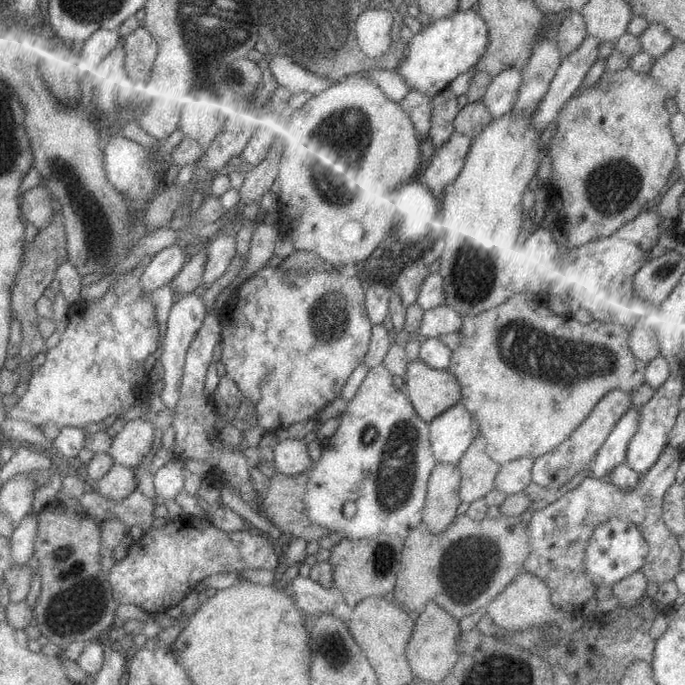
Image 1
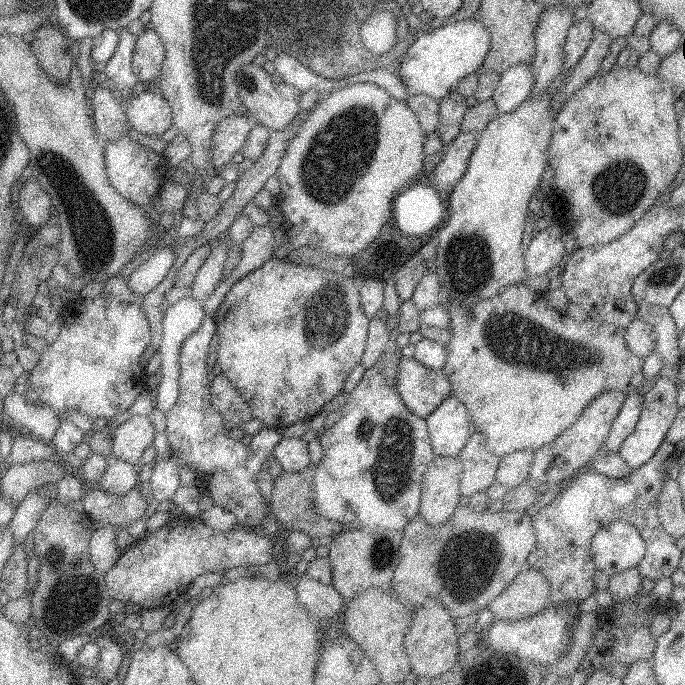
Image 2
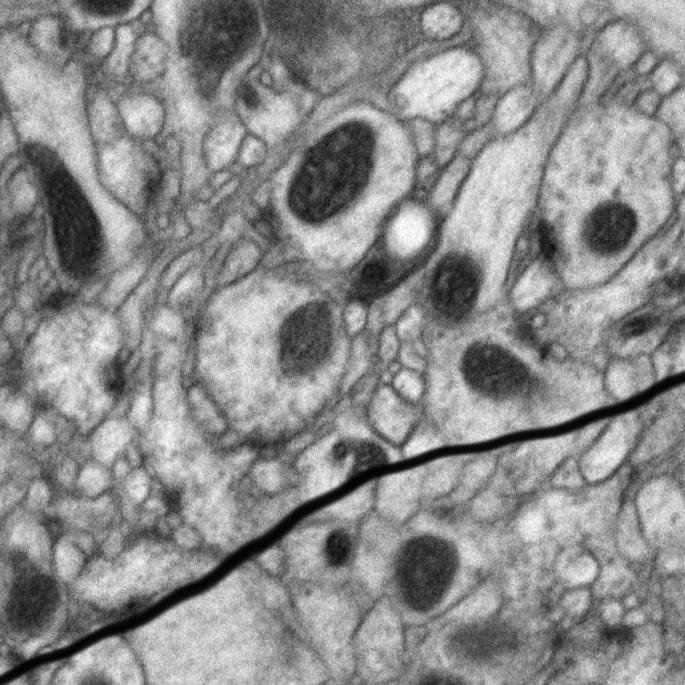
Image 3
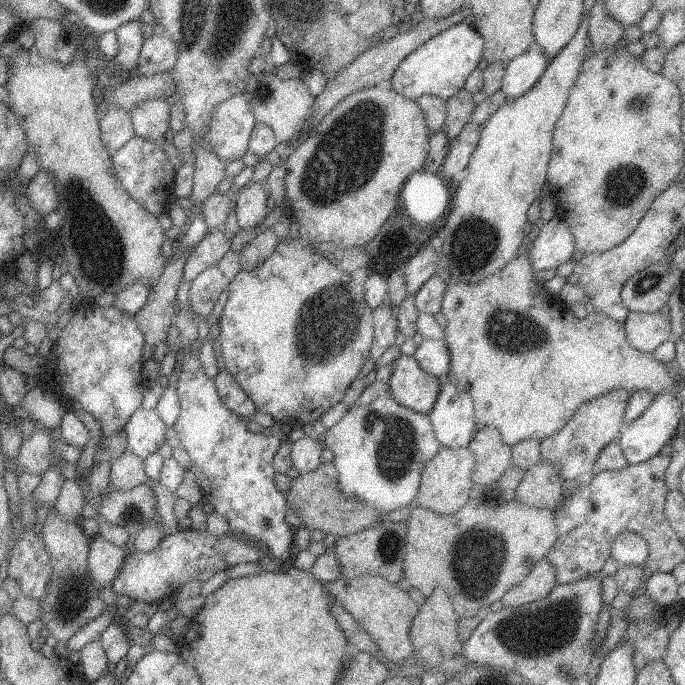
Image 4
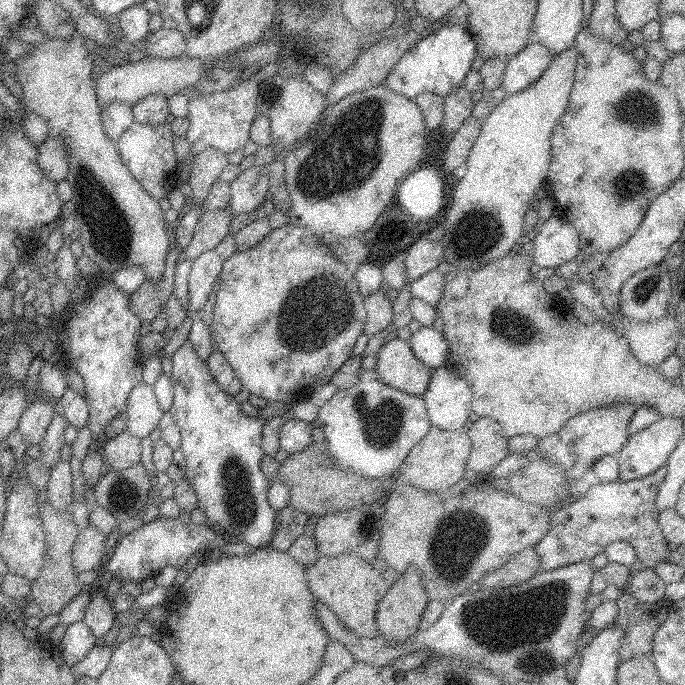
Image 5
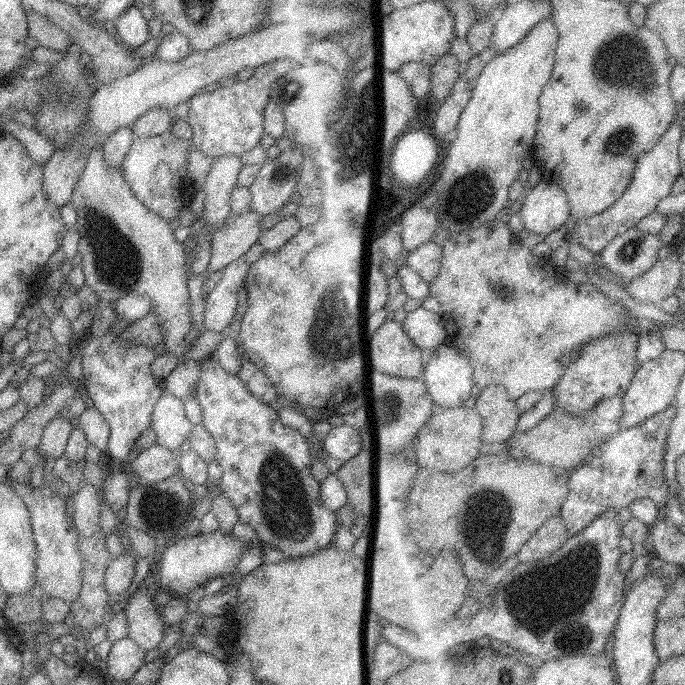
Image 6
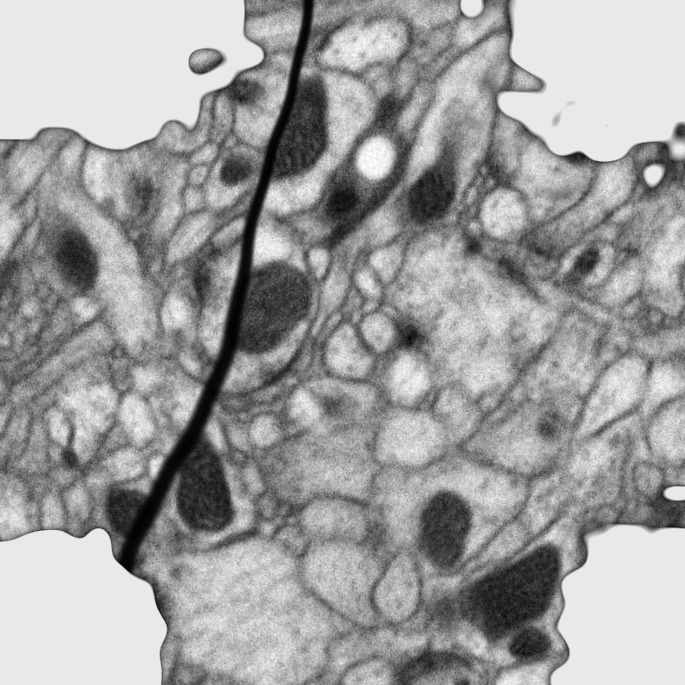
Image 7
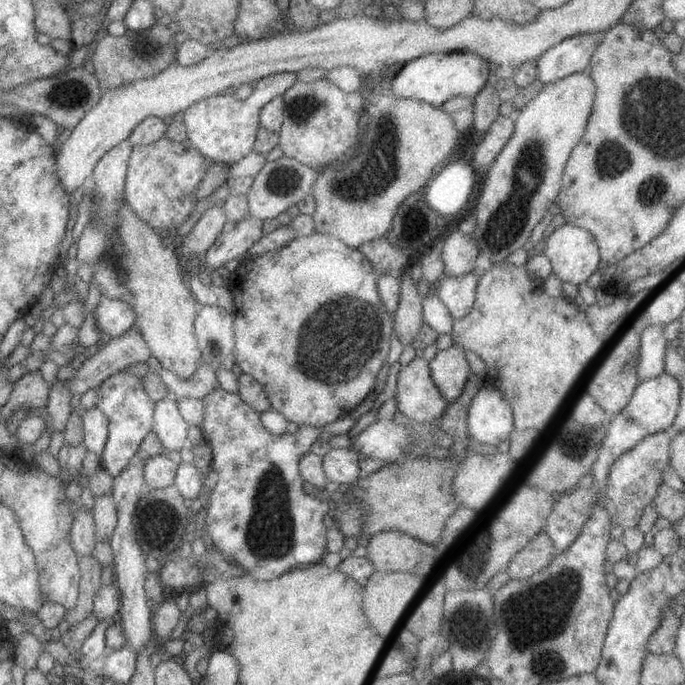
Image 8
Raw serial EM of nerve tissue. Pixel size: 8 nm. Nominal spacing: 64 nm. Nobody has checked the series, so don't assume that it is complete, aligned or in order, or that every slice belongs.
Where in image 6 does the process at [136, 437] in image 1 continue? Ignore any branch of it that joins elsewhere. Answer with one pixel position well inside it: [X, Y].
[174, 427]

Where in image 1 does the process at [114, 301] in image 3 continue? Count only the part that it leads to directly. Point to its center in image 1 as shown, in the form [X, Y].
[166, 264]

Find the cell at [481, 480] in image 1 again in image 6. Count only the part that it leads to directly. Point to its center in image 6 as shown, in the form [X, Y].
[501, 414]

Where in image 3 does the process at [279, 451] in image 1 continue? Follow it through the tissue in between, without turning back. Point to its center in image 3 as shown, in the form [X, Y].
[271, 475]

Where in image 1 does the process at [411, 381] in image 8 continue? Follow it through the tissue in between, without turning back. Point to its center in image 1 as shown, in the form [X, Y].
[431, 391]

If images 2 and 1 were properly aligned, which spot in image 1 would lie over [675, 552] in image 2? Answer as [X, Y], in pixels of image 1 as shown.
[680, 554]

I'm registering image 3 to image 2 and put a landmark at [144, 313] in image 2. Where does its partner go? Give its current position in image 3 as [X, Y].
[122, 314]

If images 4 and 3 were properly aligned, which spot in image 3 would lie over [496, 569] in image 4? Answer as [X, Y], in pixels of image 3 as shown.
[447, 580]

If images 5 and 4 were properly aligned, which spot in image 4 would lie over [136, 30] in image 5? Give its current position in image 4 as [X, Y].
[134, 41]

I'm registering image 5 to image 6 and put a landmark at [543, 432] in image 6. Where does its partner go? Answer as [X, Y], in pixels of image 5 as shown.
[537, 471]

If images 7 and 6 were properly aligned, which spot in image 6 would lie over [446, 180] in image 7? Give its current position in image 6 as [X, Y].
[490, 175]

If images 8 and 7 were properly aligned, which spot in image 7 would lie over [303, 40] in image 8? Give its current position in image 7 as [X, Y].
[251, 26]

